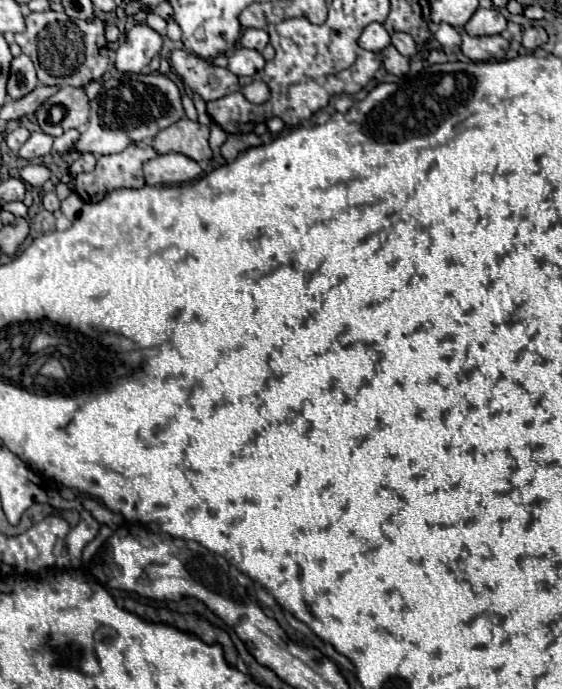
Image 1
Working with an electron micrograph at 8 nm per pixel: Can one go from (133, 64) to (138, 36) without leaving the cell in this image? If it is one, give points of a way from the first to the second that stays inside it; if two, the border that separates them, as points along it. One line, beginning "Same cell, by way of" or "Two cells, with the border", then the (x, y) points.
Same cell, by way of (136, 51)

